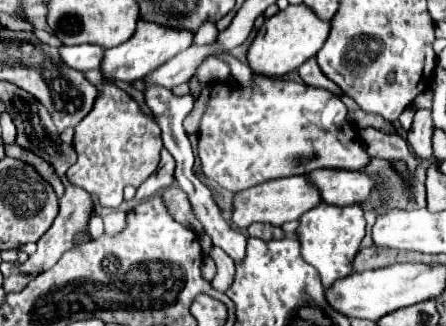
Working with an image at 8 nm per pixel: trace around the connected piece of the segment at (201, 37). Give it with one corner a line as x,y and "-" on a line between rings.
202,23
200,29
194,35
192,45
212,45
214,39
218,39
218,29
214,23

